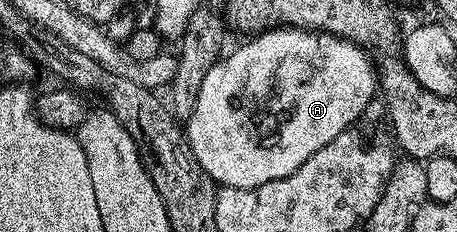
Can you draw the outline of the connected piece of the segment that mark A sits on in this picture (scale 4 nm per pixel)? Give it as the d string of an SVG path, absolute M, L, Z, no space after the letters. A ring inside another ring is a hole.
M274 28L250 37L238 50L233 50L228 54L229 51L210 68L207 76L203 76L203 88L199 88L195 112L191 112L191 116L187 119L187 137L189 147L195 152L195 160L199 160L199 164L212 176L214 183L221 186L254 190L257 186L267 184L271 180L291 176L291 172L295 172L295 168L299 168L299 164L307 164L307 160L311 160L311 156L315 156L315 152L319 152L319 148L331 144L331 140L335 140L335 136L339 136L339 132L350 129L356 123L353 121L364 115L365 109L375 99L379 90L375 62L369 51L353 42L348 42L346 38L337 37L336 34Z

